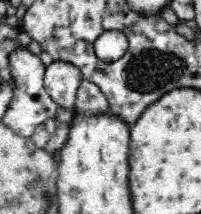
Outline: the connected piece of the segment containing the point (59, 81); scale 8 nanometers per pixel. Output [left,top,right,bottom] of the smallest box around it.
[44,60,82,112]

